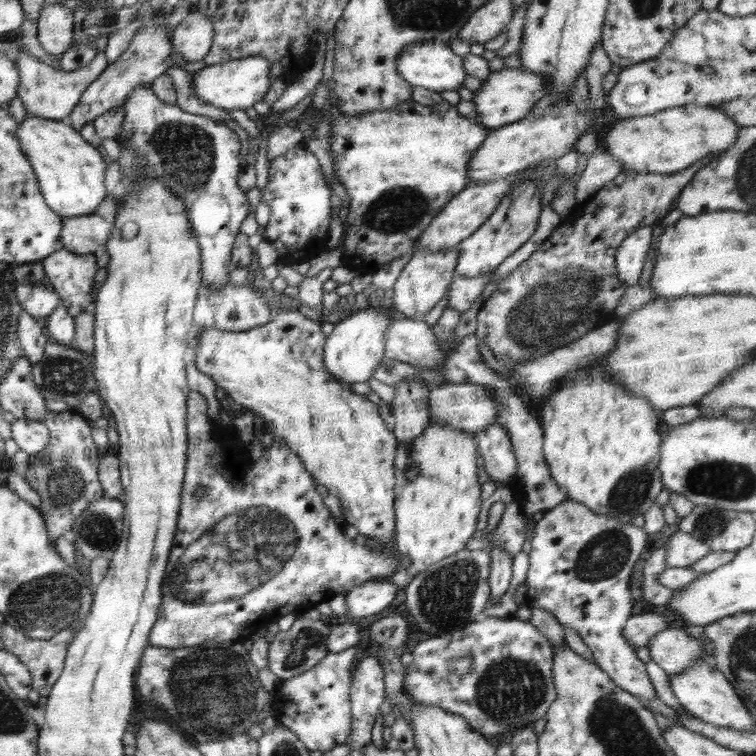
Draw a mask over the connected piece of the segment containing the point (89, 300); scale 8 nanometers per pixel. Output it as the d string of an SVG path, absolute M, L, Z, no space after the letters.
M64 248L42 258L46 280L55 289L58 297L70 305L73 315L92 310L97 302L94 290L94 274L98 272L96 256L76 254Z

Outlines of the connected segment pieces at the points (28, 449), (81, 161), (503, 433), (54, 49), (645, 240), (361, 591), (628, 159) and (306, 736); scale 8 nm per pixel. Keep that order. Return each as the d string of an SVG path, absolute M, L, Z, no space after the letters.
M30 418L16 419L12 426L12 440L32 458L36 456L49 441L49 429L44 421Z
M33 115L26 116L19 122L16 135L24 154L35 170L46 206L63 219L95 214L96 208L107 197L107 165L97 148L88 143L67 121L54 121Z
M498 423L475 434L479 453L484 458L484 472L494 482L510 482L516 474L516 453L508 432Z
M62 3L48 4L37 20L37 38L48 54L62 58L62 53L70 48L74 13Z
M652 225L636 230L629 234L616 250L614 261L616 261L618 277L629 286L639 282L652 243L652 231Z
M372 580L356 586L344 594L347 605L346 616L366 618L376 614L386 606L390 606L400 591L400 585L391 580Z
M678 106L651 115L622 119L606 133L605 151L618 158L624 169L631 173L670 175L730 149L738 140L740 128L720 107Z
M359 642L337 654L331 652L315 668L282 682L272 692L272 715L284 727L294 731L304 747L323 753L344 743L352 724L351 695L352 671L356 654L366 642Z

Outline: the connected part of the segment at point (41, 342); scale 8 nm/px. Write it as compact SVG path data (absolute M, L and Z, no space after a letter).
M25 312L20 317L19 325L20 352L33 365L42 358L49 341L44 320L36 319Z

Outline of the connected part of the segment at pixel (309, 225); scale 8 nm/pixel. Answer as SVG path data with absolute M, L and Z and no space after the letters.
M292 148L286 154L278 156L270 163L269 180L266 187L261 190L261 200L267 204L272 211L270 222L264 227L264 239L267 240L274 250L278 252L279 260L287 263L308 262L316 254L328 250L326 242L329 236L329 227L332 213L332 192L326 176L322 172L316 156L307 149Z

